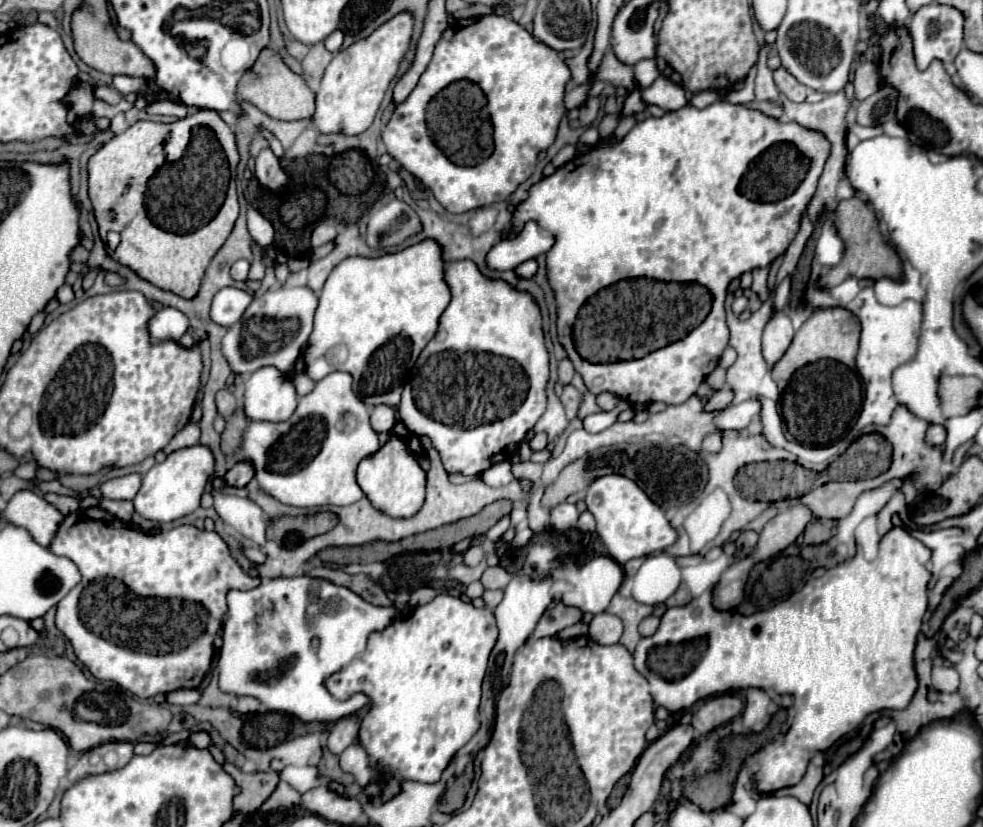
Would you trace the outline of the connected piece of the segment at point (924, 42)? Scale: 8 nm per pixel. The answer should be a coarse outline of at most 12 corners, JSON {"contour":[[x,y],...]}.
{"contour":[[928,4],[910,22],[918,70],[954,62],[962,14]]}

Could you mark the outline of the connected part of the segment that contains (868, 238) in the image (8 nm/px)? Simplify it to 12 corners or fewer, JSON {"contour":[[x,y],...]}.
{"contour":[[860,198],[842,200],[834,220],[840,264],[818,278],[900,278],[900,258]]}

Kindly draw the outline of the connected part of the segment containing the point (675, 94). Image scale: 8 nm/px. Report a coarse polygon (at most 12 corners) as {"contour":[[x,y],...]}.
{"contour":[[664,76],[642,90],[644,104],[666,112],[688,104],[684,88]]}

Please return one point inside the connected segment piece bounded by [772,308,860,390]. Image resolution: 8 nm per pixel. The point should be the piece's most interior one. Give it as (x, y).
(834, 333)

